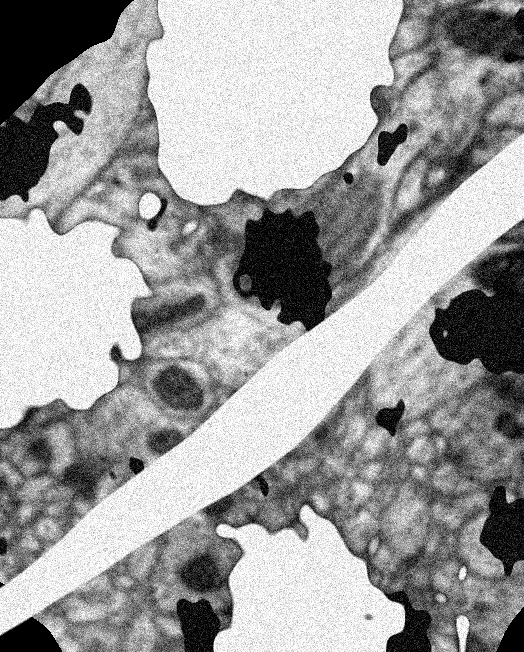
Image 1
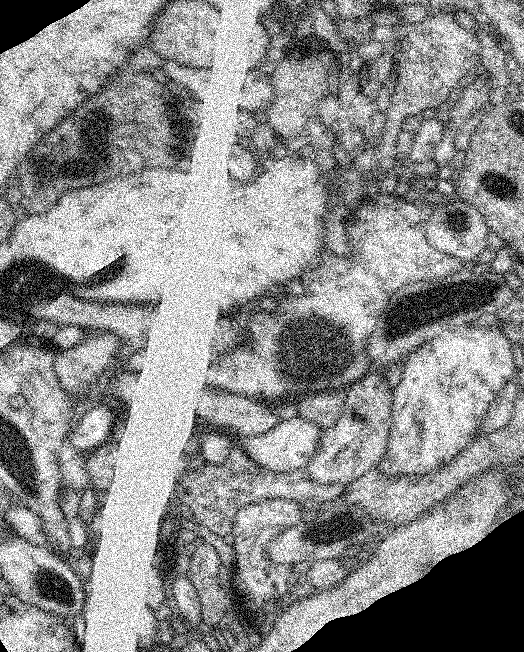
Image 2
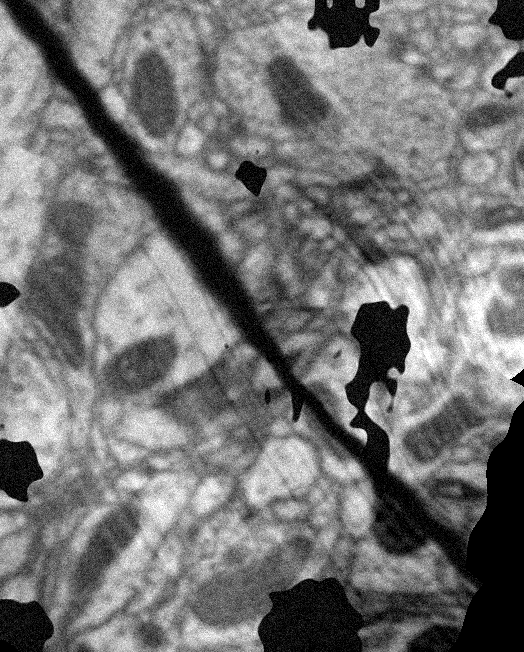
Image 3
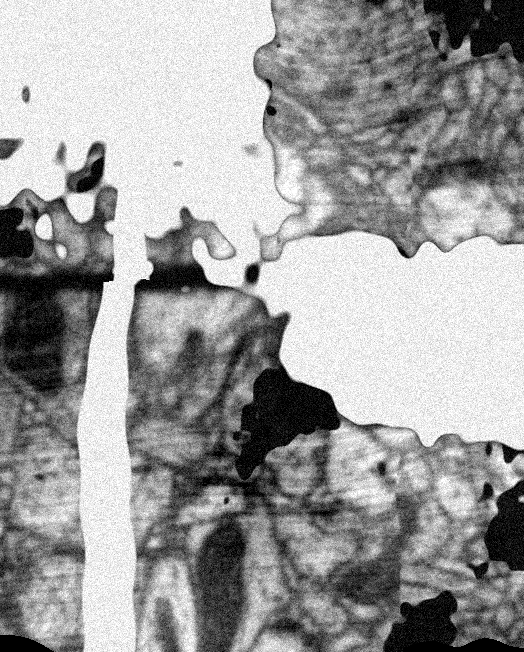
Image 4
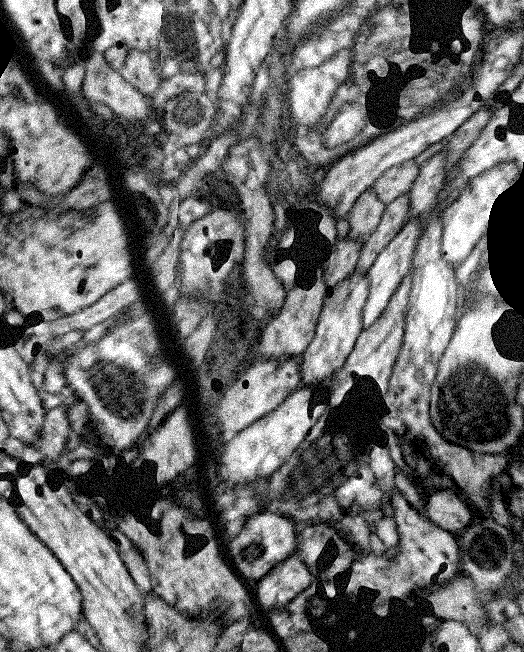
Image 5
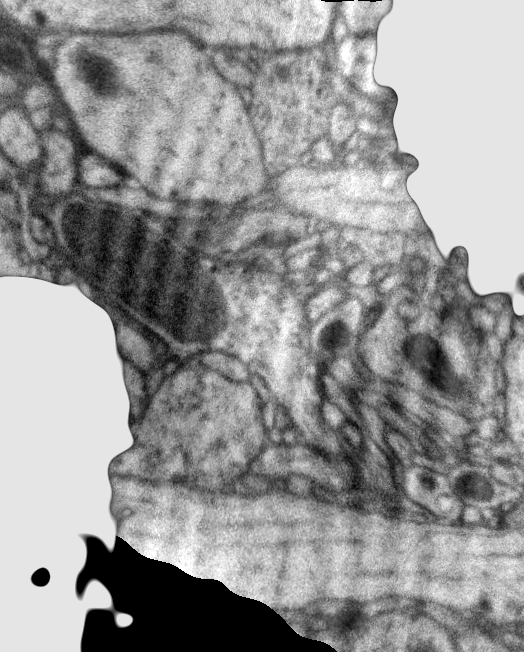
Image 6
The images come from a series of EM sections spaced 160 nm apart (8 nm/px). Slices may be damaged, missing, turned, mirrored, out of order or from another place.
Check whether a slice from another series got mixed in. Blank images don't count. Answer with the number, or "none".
5

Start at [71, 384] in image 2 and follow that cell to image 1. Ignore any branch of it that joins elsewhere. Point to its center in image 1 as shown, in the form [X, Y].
[411, 191]

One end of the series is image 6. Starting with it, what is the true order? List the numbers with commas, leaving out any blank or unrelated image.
6, 1, 2, 3, 4

